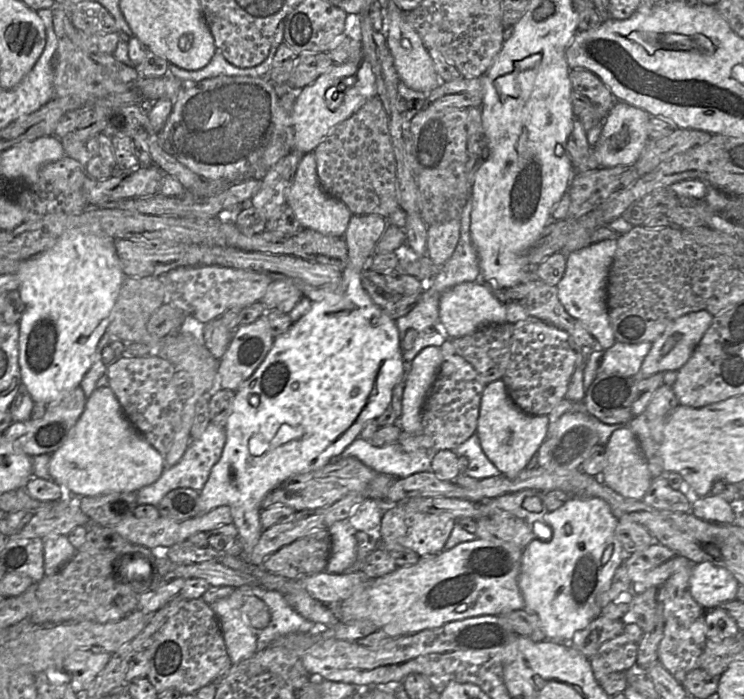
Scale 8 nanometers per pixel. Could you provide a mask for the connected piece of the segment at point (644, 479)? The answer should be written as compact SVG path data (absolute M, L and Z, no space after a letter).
M629 428L615 430L605 447L606 465L601 475L602 482L625 498L642 501L652 477L647 460L634 433Z

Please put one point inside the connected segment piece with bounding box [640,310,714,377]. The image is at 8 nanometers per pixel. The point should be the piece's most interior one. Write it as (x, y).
(669, 352)

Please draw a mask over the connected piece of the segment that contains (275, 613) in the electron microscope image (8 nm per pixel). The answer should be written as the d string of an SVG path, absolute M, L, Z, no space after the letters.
M260 585L240 588L246 588L247 595L261 599L270 612L268 626L257 631L257 651L269 647L280 636L295 632L308 633L316 628L314 623L301 616L289 605L282 593Z

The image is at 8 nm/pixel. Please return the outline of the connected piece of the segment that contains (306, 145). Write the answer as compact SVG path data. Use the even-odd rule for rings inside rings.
M362 50L362 57L358 60L351 60L348 61L346 63L343 64L333 64L325 73L323 73L322 75L320 75L312 84L304 87L303 89L299 90L297 92L297 97L293 106L293 111L292 111L292 126L293 126L293 130L294 130L294 140L293 140L293 150L297 150L300 151L303 154L307 154L310 152L313 152L315 150L315 148L318 146L318 144L340 123L342 123L343 121L345 121L346 119L348 119L349 117L351 117L355 112L357 112L369 99L376 97L377 95L377 85L376 85L376 78L374 75L374 72L372 70L372 67L370 65L370 63L365 59L365 57L363 56L363 50Z

